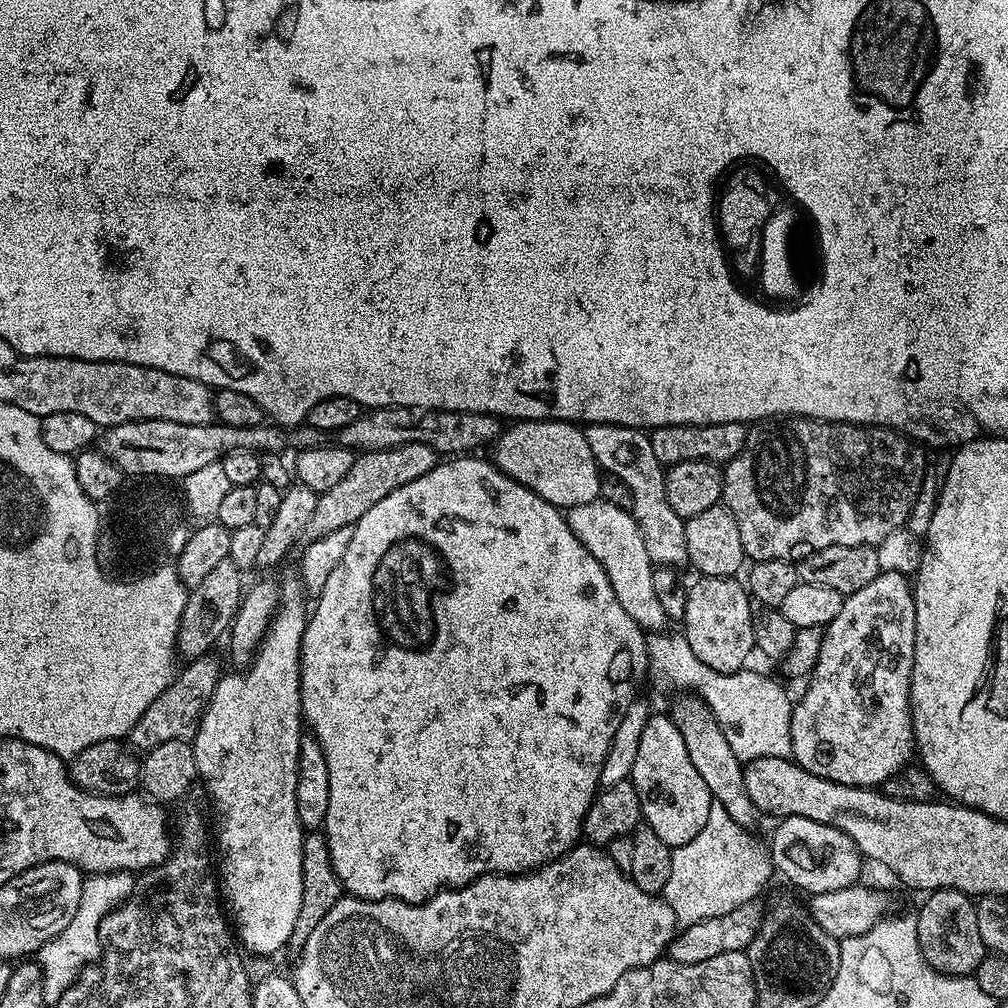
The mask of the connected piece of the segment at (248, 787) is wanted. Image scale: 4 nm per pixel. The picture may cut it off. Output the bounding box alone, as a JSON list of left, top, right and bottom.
[190,579,310,956]

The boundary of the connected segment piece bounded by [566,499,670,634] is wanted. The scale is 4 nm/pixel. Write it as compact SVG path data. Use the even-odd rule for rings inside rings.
M605 500L586 502L582 506L567 509L568 525L574 534L598 558L602 570L606 570L606 578L610 578L610 586L614 586L614 598L645 633L655 634L669 627L670 621L666 610L662 610L658 597L654 594L654 574L650 554L646 554L646 545L642 542L642 534L638 530L636 520L627 508L619 508Z

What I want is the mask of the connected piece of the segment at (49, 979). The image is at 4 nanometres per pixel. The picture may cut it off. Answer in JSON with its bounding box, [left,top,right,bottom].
[38,872,136,1005]

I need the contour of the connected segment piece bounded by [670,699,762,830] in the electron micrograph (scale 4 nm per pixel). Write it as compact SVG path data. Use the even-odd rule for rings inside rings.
M695 699L692 700L680 700L670 709L672 720L678 726L682 738L686 742L686 754L690 754L690 762L694 762L698 774L702 774L702 782L706 782L713 801L721 803L726 814L730 814L730 818L734 818L734 822L738 822L740 828L752 830L756 824L756 819L761 819L762 813L759 808L754 806L754 802L750 802L750 794L746 794L742 761L736 757L734 750L730 750L730 742L726 742L712 711L704 707L703 703L697 702Z

